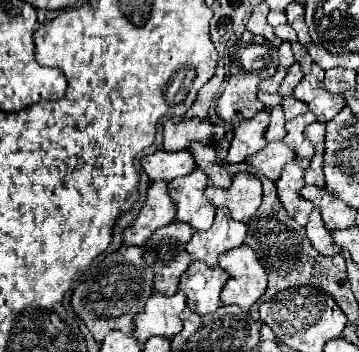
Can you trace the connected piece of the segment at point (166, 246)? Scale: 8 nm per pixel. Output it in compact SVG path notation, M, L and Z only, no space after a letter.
M172 222L158 228L144 244L146 262L154 270L154 290L172 296L178 292L180 276L192 264L186 252L186 242L194 230L186 222Z

